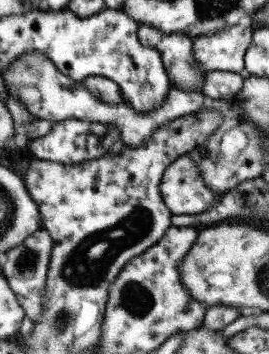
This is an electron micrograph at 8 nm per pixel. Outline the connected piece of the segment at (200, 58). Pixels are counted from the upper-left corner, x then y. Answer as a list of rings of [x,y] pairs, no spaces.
[[[233,26],[193,39],[195,63],[205,72],[232,71],[239,74],[243,59],[251,45],[253,29]]]

